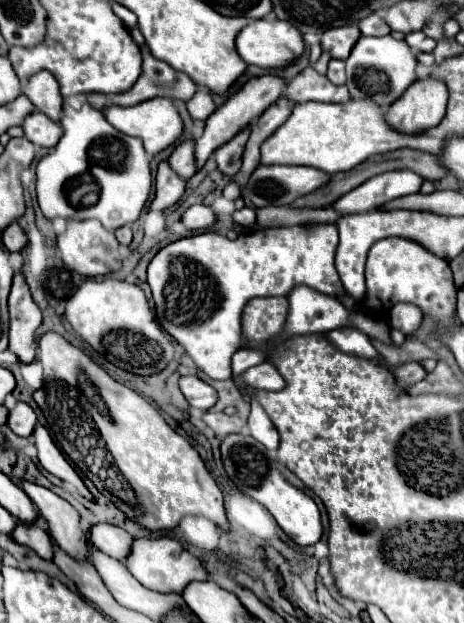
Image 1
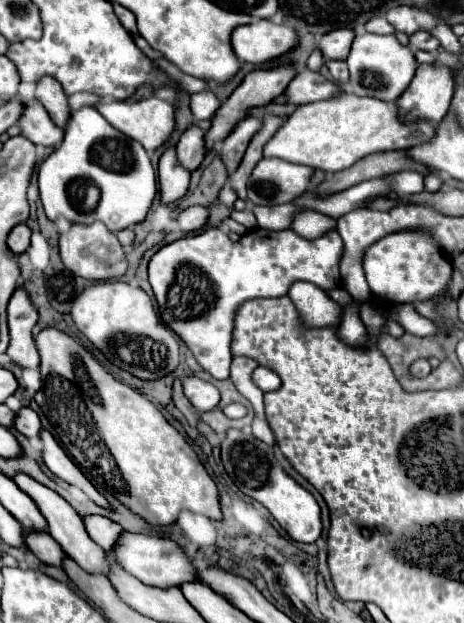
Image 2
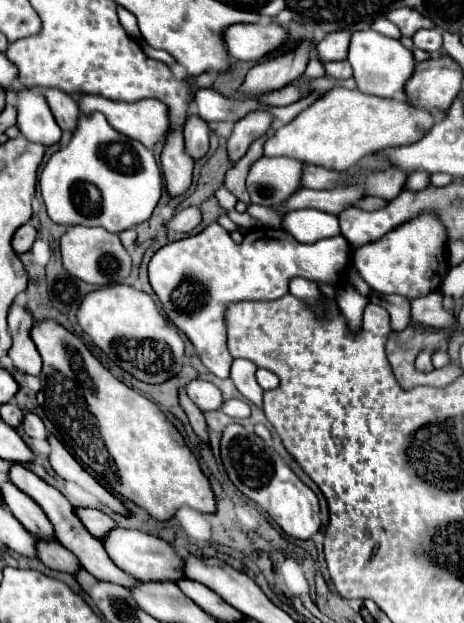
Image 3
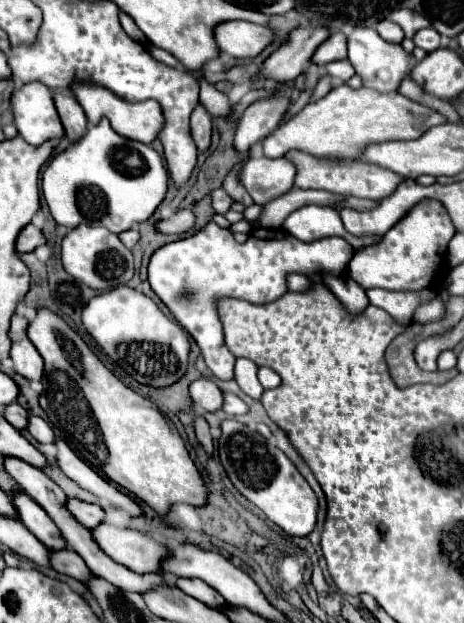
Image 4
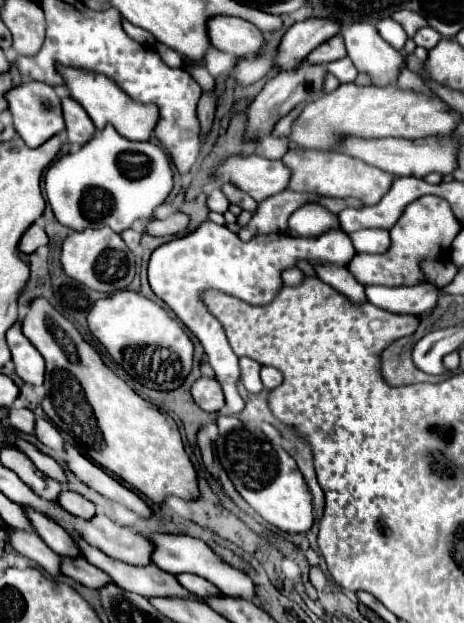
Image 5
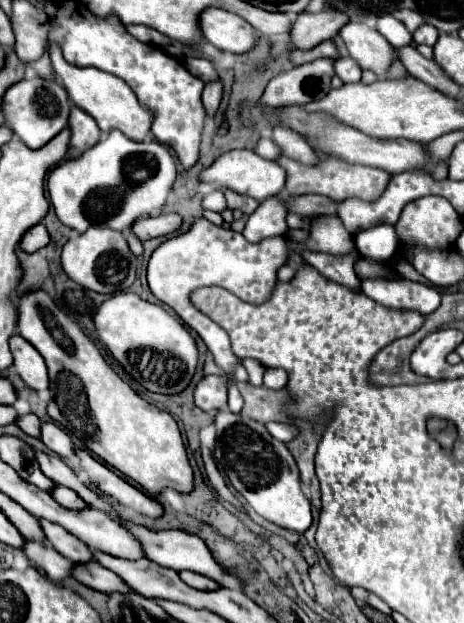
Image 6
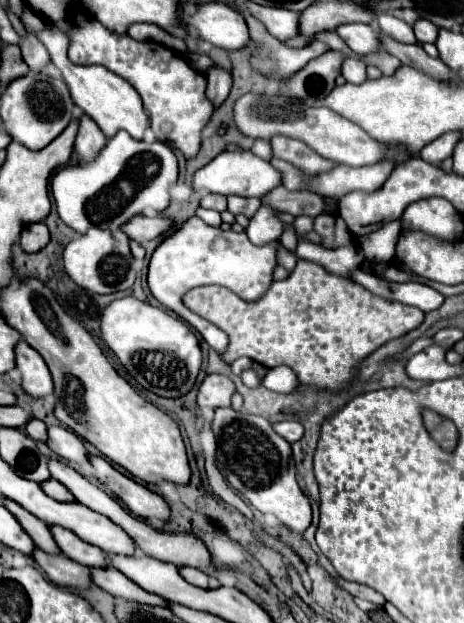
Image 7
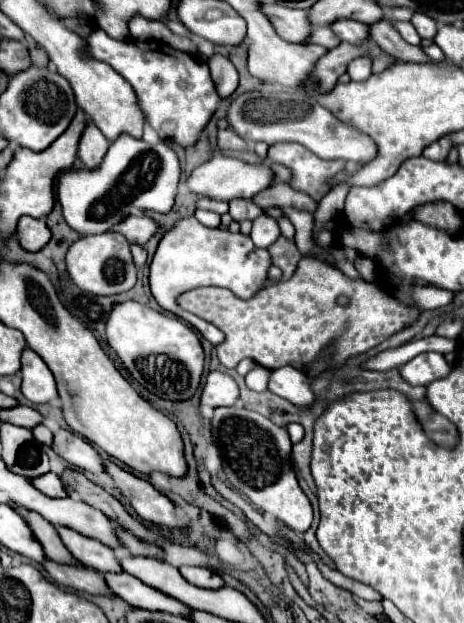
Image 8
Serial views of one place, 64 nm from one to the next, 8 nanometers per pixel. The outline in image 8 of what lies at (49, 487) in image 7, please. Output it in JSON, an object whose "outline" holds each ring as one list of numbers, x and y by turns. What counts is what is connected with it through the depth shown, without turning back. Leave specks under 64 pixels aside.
{"outline":[[48,472,46,476,34,476,30,482,32,482,34,488,38,488,42,494,46,494,50,498,64,498,64,496,68,496,64,492,64,488,62,488,60,476,54,474,54,472]]}

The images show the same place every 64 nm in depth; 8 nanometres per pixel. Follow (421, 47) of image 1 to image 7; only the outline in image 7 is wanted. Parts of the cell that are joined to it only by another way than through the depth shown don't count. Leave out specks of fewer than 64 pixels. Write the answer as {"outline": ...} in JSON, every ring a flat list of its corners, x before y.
{"outline":[[418,18,414,22,414,34,418,38,420,44,426,44,426,42,434,42,436,40,436,34,438,34,438,28,434,24,430,24,428,20,424,18]]}

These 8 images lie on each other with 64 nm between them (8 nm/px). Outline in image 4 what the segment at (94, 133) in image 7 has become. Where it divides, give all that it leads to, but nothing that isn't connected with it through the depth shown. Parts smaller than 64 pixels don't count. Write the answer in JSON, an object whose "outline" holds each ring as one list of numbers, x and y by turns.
{"outline":[[54,94,54,102,66,130,66,140,72,144,78,142,88,128,88,120,82,112,82,106,74,100,72,94]]}

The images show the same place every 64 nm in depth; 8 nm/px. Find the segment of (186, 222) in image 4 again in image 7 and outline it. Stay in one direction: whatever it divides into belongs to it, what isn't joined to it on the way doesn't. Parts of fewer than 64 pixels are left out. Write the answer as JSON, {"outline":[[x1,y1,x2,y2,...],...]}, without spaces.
{"outline":[[134,216,122,226,122,232,128,234,130,240,136,240,138,244,144,244,160,234,164,234,170,228,170,220,166,218,148,218,148,216]]}

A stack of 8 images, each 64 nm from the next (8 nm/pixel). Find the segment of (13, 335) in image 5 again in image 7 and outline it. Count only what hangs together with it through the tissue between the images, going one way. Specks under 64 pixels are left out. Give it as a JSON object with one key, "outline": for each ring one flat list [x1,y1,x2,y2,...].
{"outline":[[26,342,16,346,16,368,22,372,22,388,32,398,44,398,54,392,54,382,46,362]]}

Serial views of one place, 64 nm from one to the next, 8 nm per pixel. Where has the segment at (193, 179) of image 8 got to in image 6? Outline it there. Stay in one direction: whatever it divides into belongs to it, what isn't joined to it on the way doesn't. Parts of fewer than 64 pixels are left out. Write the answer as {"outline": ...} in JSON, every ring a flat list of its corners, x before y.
{"outline":[[230,150,230,152,224,152,218,160,214,160,212,166,202,170,198,178,202,184,216,184,220,190,232,190,232,192,252,196,258,202,262,202,262,200,278,194,284,188,286,172,276,162,260,158,252,150]]}

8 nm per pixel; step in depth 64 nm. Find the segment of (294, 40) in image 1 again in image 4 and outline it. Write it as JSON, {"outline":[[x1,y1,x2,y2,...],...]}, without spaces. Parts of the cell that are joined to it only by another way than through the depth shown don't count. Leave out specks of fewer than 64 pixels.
{"outline":[[228,20,214,26,214,40,220,52,240,60,256,58,270,42,274,32,268,26,258,26,244,20]]}

